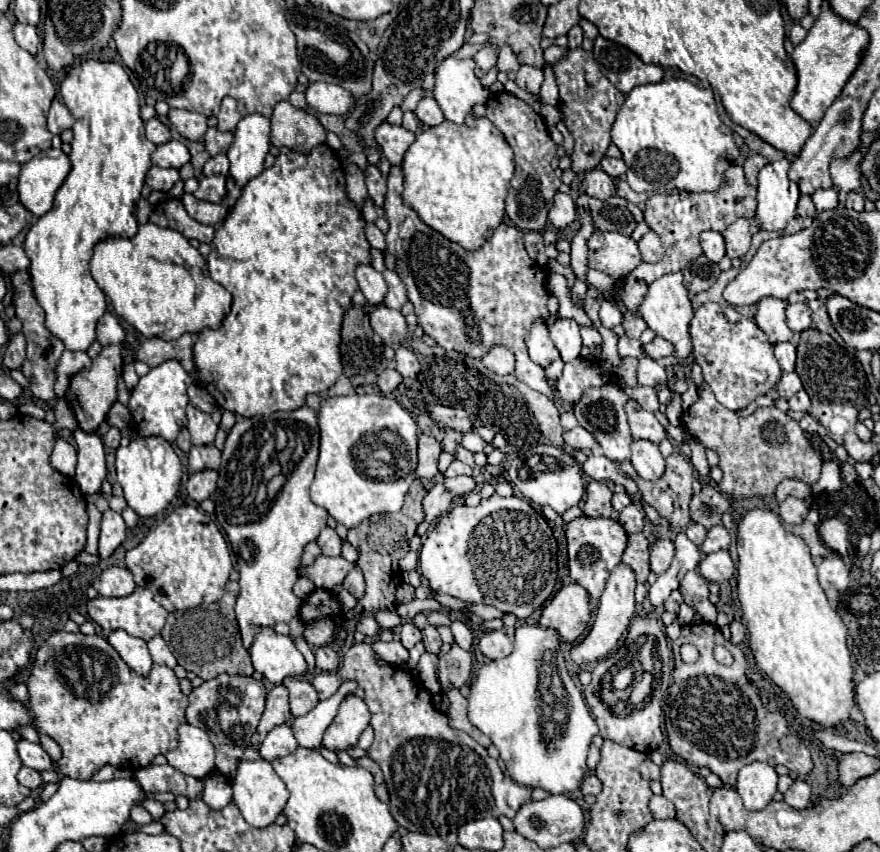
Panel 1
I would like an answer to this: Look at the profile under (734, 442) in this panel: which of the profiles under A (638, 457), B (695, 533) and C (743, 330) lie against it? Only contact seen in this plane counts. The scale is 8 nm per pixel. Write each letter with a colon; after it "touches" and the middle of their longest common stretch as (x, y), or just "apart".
A: apart
B: apart
C: touches (717, 399)

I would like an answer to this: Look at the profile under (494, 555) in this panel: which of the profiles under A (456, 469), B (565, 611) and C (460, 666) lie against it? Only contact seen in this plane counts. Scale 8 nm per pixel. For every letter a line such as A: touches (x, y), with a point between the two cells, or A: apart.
A: apart
B: touches (549, 598)
C: apart

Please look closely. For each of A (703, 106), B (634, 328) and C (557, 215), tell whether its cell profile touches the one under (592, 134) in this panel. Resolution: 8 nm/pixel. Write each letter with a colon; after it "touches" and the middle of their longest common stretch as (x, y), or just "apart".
A: touches (615, 119)
B: apart
C: apart

